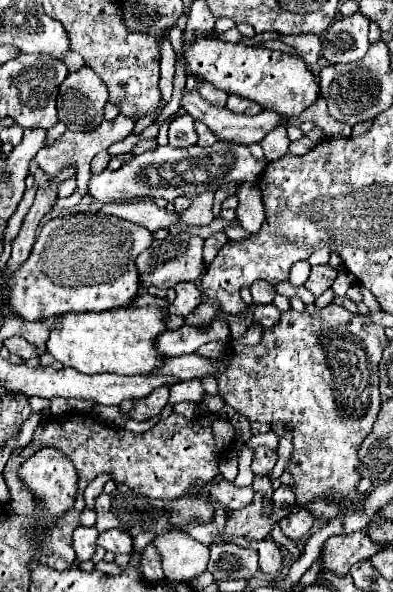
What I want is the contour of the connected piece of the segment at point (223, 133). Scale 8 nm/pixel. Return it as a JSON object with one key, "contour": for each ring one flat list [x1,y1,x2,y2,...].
{"contour":[[184,89,180,107,194,119,204,121,220,141,240,141,246,145,252,141,260,141,268,131,276,129,282,119,278,113,272,113,268,109,258,115,238,115,226,107,214,107,204,101,196,89]]}

